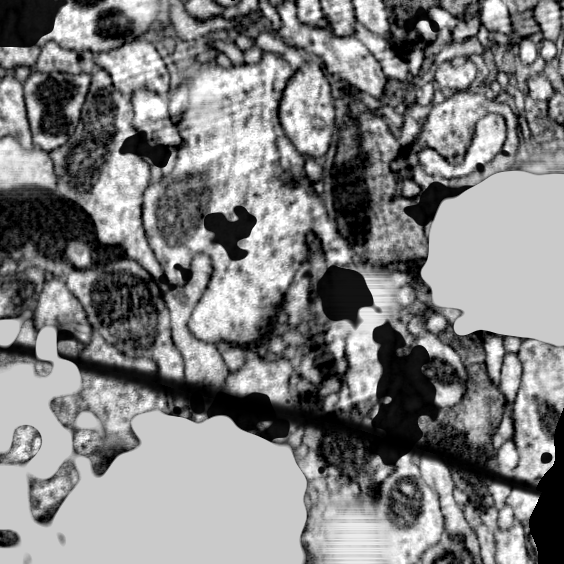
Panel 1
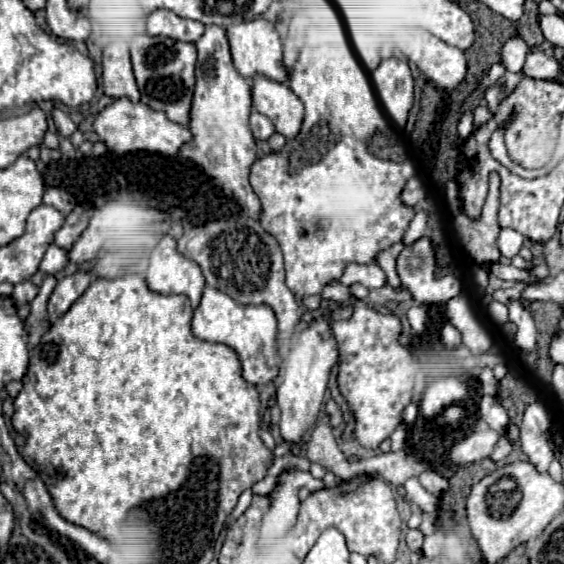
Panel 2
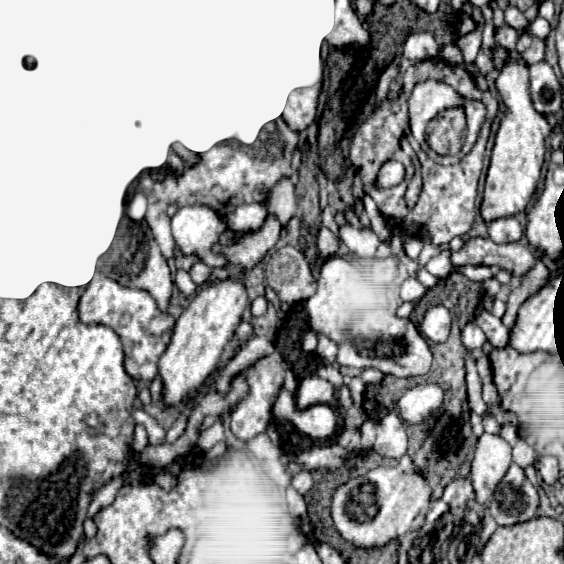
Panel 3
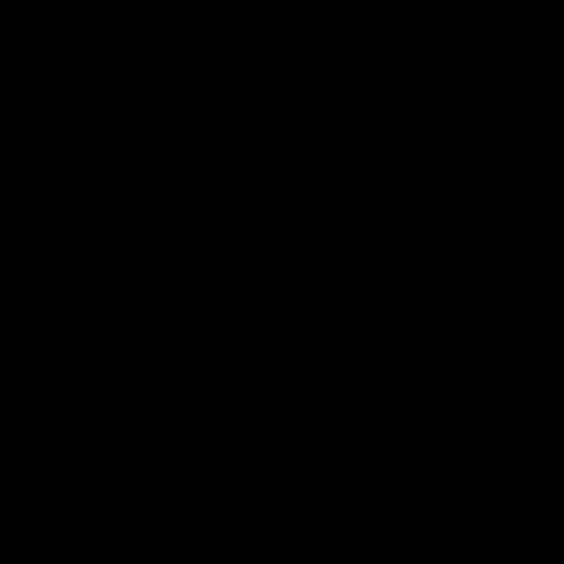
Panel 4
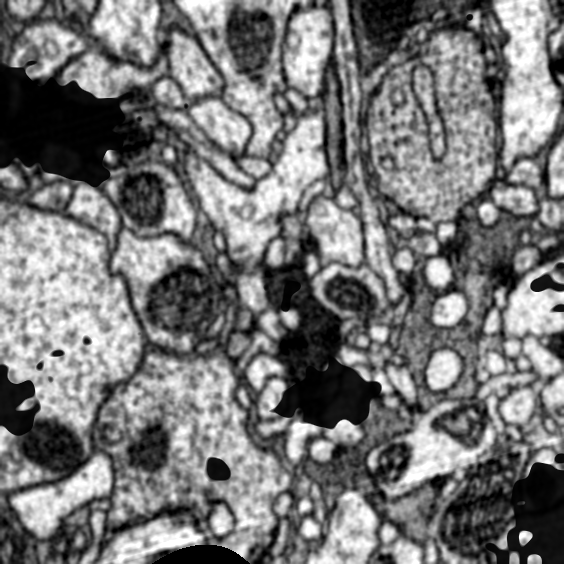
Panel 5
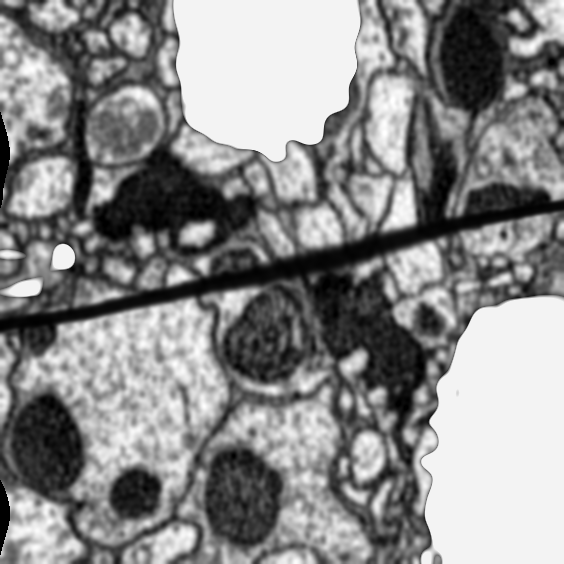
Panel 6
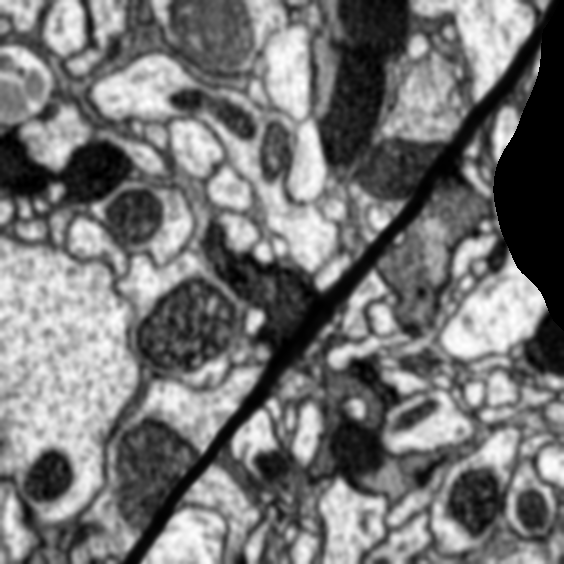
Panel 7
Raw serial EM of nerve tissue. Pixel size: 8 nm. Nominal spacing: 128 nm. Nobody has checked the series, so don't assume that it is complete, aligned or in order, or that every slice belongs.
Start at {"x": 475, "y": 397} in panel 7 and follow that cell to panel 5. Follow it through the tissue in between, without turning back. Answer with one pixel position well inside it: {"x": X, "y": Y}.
{"x": 495, "y": 363}

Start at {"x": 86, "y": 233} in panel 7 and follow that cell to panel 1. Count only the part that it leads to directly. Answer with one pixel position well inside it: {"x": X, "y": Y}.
{"x": 58, "y": 308}

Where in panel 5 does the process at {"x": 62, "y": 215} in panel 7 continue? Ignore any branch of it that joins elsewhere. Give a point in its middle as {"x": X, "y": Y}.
{"x": 55, "y": 197}

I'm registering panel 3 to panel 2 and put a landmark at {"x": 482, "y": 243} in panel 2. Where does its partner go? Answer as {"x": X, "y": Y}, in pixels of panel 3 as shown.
{"x": 402, "y": 222}

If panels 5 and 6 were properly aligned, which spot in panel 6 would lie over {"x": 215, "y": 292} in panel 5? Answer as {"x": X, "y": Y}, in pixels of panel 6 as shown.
{"x": 300, "y": 329}

